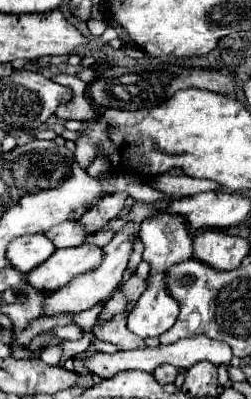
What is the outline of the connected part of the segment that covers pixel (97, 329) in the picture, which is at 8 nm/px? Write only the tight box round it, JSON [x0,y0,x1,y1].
[89,311,145,351]

